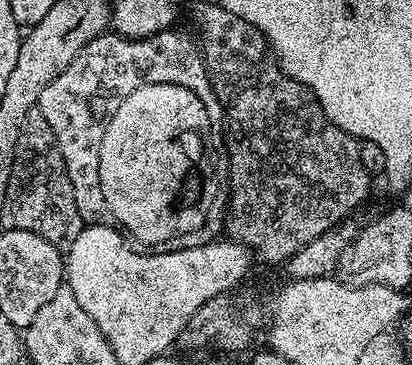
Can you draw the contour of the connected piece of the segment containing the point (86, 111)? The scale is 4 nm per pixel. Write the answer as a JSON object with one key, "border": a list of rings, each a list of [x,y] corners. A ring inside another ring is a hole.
{"border":[[[170,29],[155,33],[149,39],[125,39],[116,33],[106,33],[104,35],[96,35],[91,42],[71,61],[71,65],[67,65],[67,69],[63,69],[63,73],[59,73],[59,77],[55,77],[55,81],[51,81],[51,85],[47,85],[47,89],[43,89],[43,93],[39,97],[37,107],[43,113],[43,117],[47,121],[47,125],[51,125],[51,129],[55,133],[55,141],[59,145],[59,153],[63,157],[63,161],[67,165],[67,177],[71,181],[71,190],[75,192],[75,205],[79,209],[79,217],[82,224],[85,225],[109,225],[114,222],[111,209],[107,209],[107,200],[103,197],[103,185],[99,179],[99,167],[85,167],[85,163],[89,163],[89,159],[85,161],[85,145],[89,145],[89,133],[99,133],[102,135],[103,121],[108,119],[109,109],[113,109],[115,103],[121,104],[125,100],[126,94],[133,91],[134,88],[142,84],[153,83],[153,80],[171,81],[175,85],[183,85],[184,88],[194,88],[201,92],[210,90],[209,74],[205,68],[205,59],[201,56],[201,49],[198,40],[192,34],[188,35],[185,31],[177,31],[178,29]]]}

